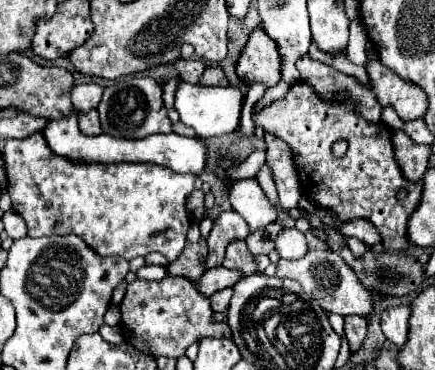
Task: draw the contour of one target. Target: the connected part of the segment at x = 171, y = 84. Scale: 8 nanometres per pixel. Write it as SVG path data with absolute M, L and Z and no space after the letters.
M169 80L165 86L163 86L163 104L167 110L173 108L173 102L175 102L175 88L177 88L177 80Z

